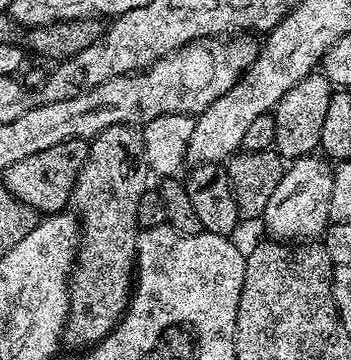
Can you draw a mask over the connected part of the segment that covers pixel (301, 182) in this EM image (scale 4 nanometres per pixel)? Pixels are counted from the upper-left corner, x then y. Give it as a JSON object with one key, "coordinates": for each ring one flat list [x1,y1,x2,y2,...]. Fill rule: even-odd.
{"coordinates":[[316,157,295,159,285,169,282,180,278,180,278,188,274,188,274,196,270,196,270,204,266,204,262,215,262,223,273,239,316,240,328,229,332,218,333,167,323,157]]}

